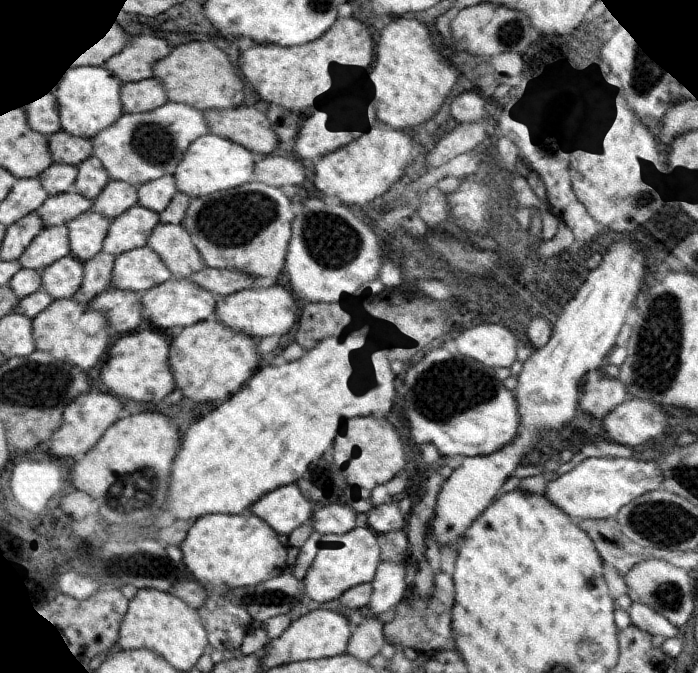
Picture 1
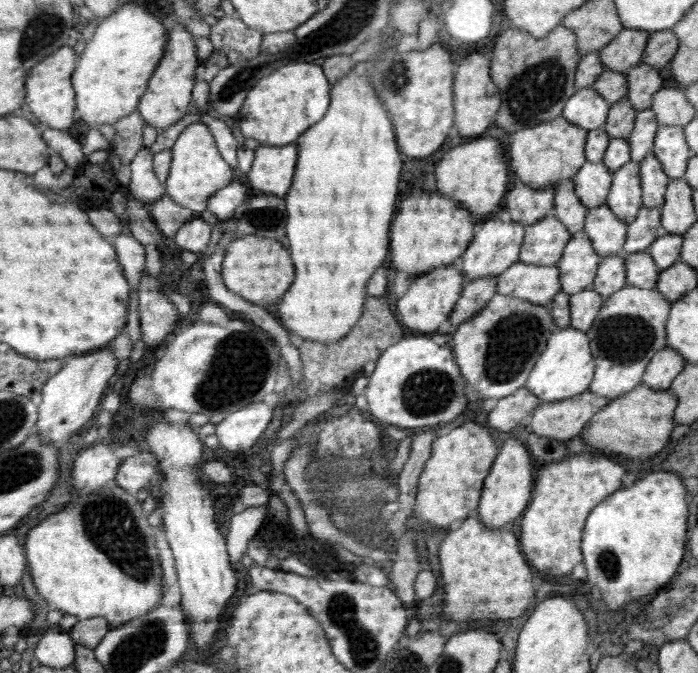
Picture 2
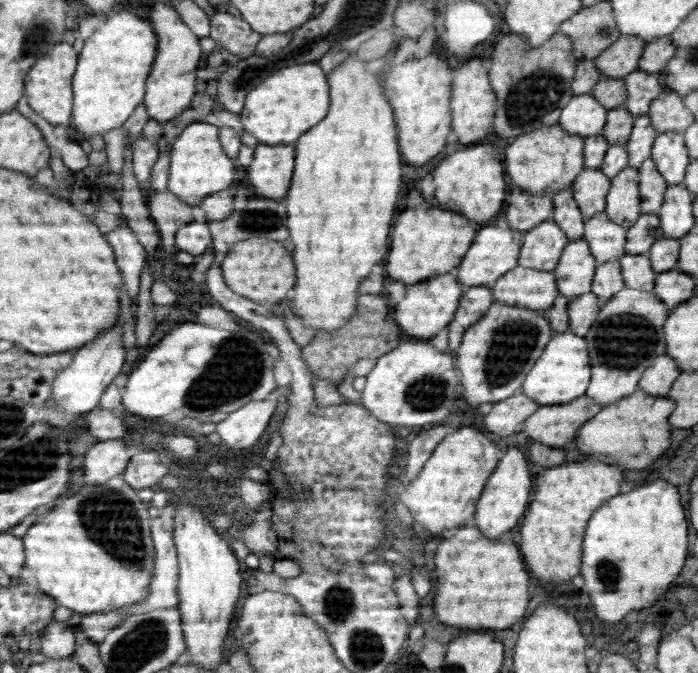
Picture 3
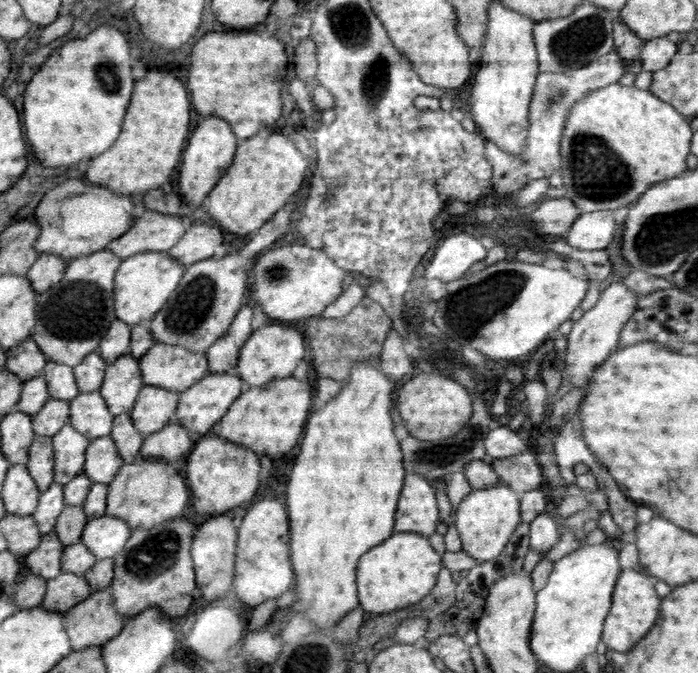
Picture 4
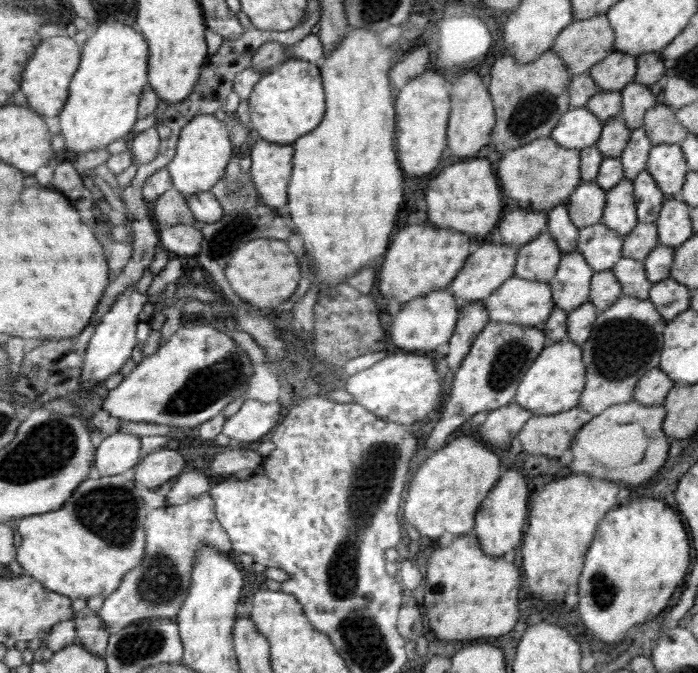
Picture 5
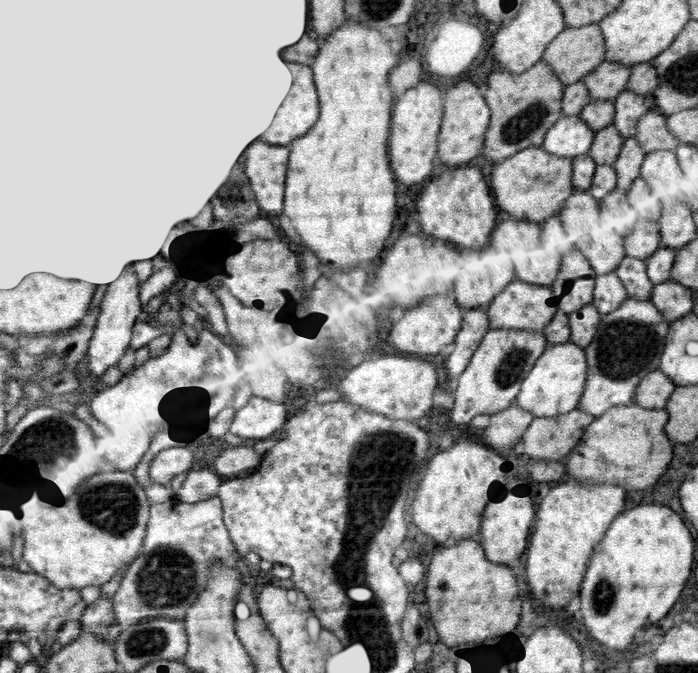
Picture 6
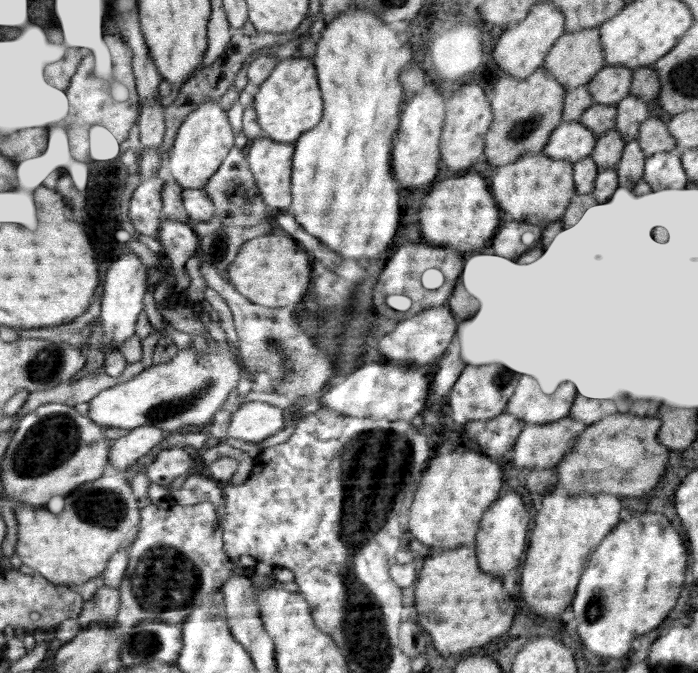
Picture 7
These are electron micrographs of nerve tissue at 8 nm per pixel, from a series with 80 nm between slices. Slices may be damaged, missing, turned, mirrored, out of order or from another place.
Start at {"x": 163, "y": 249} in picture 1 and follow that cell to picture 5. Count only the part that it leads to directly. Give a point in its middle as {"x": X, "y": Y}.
{"x": 521, "y": 302}

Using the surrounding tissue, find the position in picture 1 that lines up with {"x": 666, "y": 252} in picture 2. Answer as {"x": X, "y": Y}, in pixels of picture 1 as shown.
{"x": 64, "y": 174}

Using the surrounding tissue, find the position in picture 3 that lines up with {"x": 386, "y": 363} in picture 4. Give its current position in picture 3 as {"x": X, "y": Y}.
{"x": 310, "y": 312}

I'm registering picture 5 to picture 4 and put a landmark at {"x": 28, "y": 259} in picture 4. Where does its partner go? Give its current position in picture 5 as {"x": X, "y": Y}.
{"x": 674, "y": 394}

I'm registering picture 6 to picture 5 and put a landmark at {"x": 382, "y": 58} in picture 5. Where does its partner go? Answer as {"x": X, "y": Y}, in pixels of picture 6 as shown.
{"x": 377, "y": 60}

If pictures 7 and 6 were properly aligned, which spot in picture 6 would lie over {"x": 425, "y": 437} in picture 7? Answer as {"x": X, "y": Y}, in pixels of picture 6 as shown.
{"x": 430, "y": 435}

